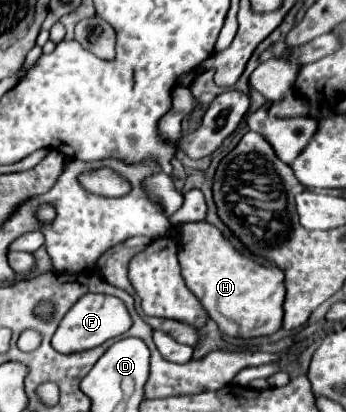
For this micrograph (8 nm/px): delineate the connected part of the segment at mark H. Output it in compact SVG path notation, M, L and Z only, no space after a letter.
M207 221L179 227L177 241L185 285L197 295L223 335L251 339L271 335L281 327L285 299L285 277L281 269L257 263Z

